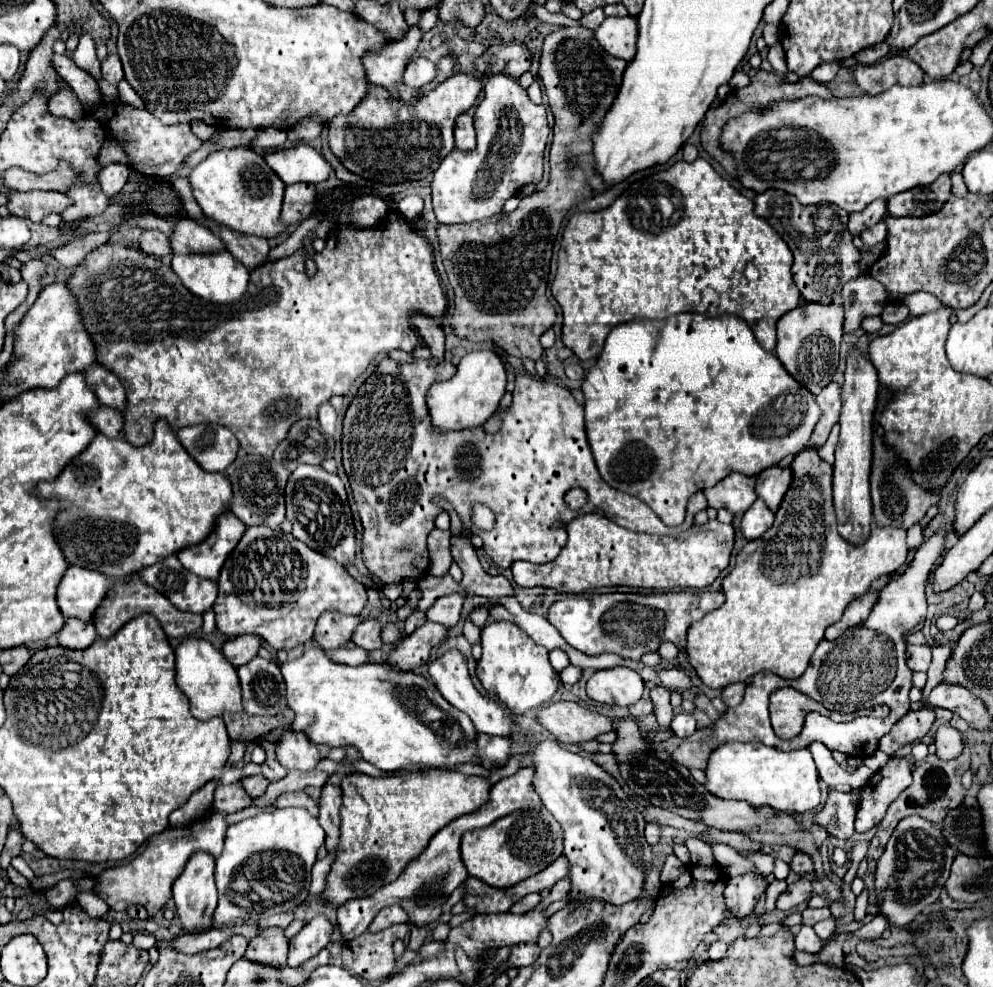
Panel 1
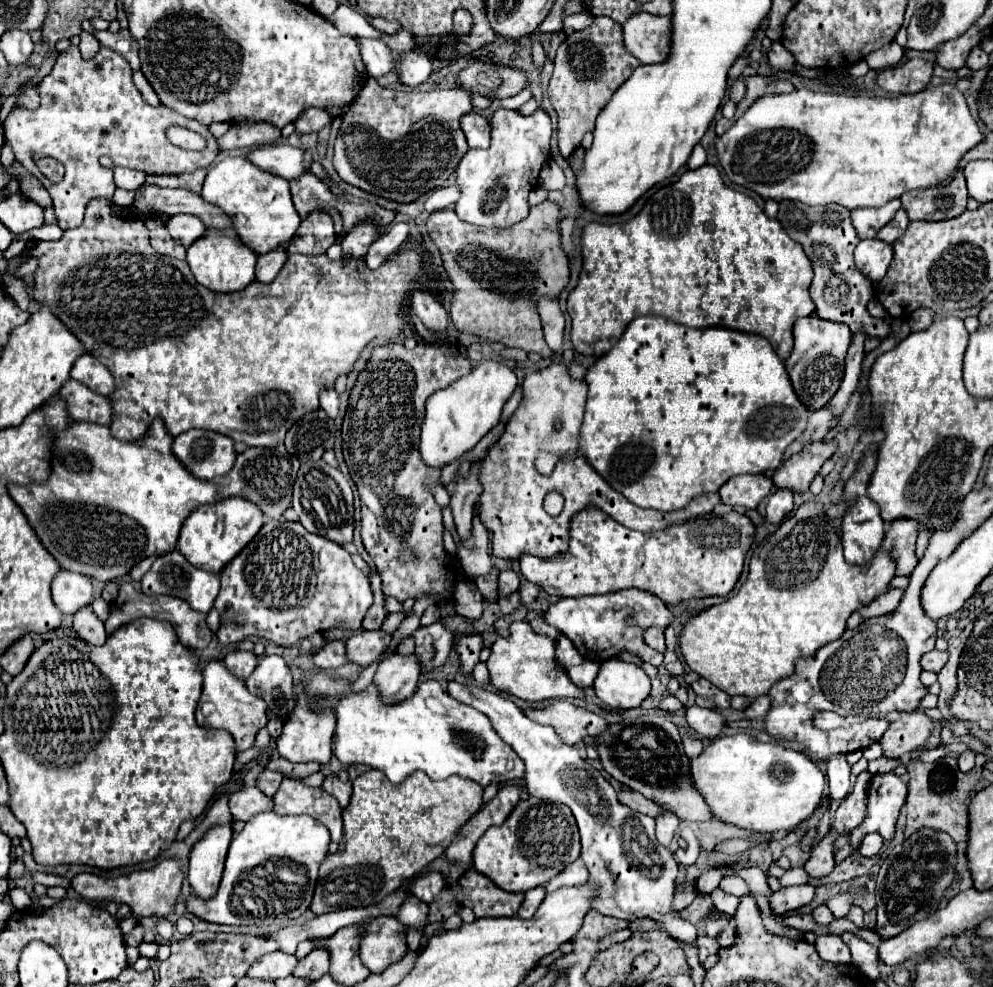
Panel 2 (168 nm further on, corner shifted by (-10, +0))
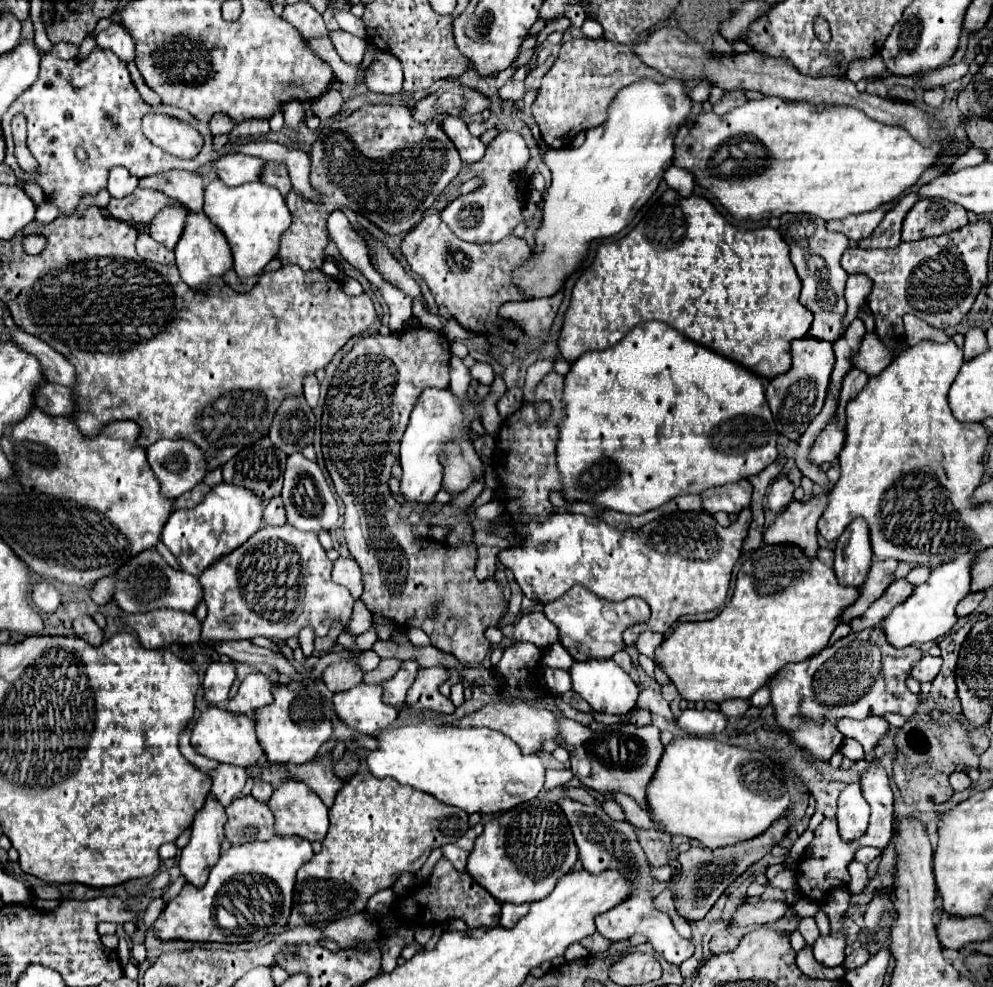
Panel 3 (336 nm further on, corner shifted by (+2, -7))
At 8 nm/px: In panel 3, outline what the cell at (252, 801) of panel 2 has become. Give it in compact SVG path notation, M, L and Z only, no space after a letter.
M251 795L237 797L227 807L225 837L231 845L243 845L251 841L269 841L275 837L275 817L267 803L253 799Z

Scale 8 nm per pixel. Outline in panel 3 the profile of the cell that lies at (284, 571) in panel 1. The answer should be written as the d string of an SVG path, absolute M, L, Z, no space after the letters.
M289 523L281 527L259 529L247 543L243 543L233 553L221 557L217 563L209 565L199 575L199 583L203 587L203 599L209 609L205 621L201 623L203 625L201 641L207 645L213 641L253 639L259 635L267 639L285 641L297 635L303 627L313 627L317 637L325 637L335 619L341 619L343 627L347 627L355 601L345 587L337 585L331 579L331 567L333 561L321 547L317 533L299 531Z

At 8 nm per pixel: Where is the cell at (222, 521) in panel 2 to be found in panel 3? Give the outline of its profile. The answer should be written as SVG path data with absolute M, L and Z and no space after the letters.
M219 483L211 487L211 491L197 507L173 511L167 523L163 525L161 541L179 559L183 571L197 577L215 559L235 551L255 531L261 529L263 509L265 509L265 503L253 491L245 487L237 487L233 483Z

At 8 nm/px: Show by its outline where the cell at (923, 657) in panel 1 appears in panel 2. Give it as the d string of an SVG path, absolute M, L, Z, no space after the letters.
M931 650L931 652L923 654L923 658L921 658L921 666L923 666L923 670L931 670L931 672L939 672L939 670L941 670L941 668L945 666L947 658L949 658L949 654L947 654L947 652L939 652L939 650Z

